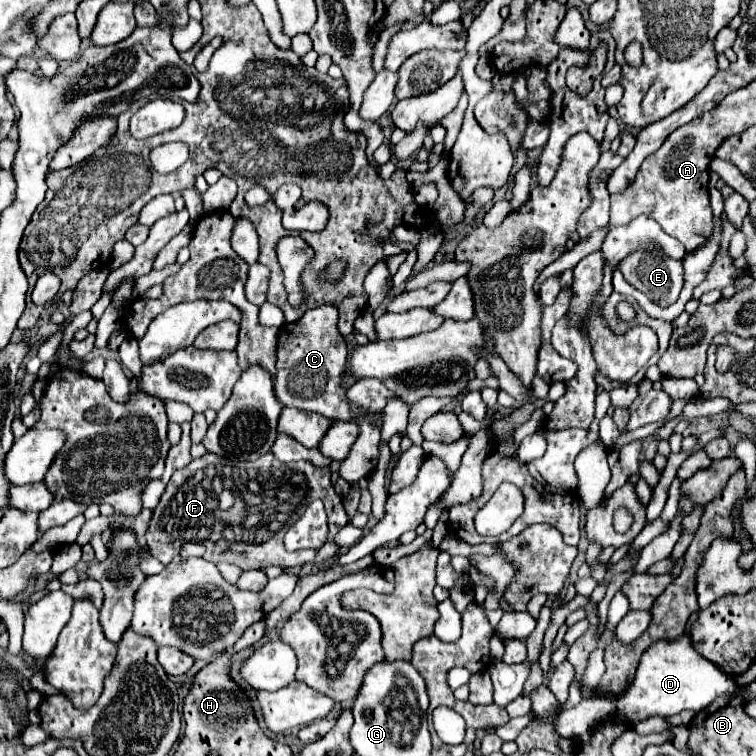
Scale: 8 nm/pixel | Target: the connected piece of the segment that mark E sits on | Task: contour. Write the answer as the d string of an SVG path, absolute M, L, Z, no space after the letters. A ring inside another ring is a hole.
M652 243L648 249L638 249L634 255L628 255L624 261L620 261L618 269L632 287L642 291L660 307L672 305L684 285L682 261L664 257L656 243Z

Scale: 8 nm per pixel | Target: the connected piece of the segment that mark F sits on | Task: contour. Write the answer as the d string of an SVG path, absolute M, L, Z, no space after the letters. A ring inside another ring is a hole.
M206 453L172 475L146 531L148 549L152 557L168 565L180 553L184 543L202 543L206 547L206 561L228 561L244 571L266 569L268 565L302 567L306 563L338 559L340 545L336 545L334 535L348 523L348 513L344 509L342 495L336 493L330 481L330 473L330 467L316 467L310 461L280 463L272 453L250 463L228 461L220 455ZM248 485L252 485L256 493L250 493ZM222 491L228 491L232 499L226 507L222 503ZM300 499L324 501L326 513L330 515L330 535L322 549L290 553L284 549L282 537L286 533L286 523L290 523L292 517L292 505L300 503ZM226 549L232 553L224 553Z

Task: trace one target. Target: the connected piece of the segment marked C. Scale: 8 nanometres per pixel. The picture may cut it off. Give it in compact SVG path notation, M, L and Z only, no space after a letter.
M332 303L318 309L310 309L302 319L280 327L278 359L274 391L284 407L296 407L302 411L316 411L334 421L350 421L352 411L342 387L344 371L348 365L348 345L338 331L338 307Z

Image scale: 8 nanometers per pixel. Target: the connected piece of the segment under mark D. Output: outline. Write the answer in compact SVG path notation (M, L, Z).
M684 635L672 643L660 641L648 647L648 651L640 659L632 687L618 699L616 717L626 725L636 725L638 721L644 721L648 717L654 715L672 717L684 709L698 713L712 699L720 695L730 695L734 691L736 691L734 679L728 679L728 675L724 675L718 667L714 667L714 663L700 657L694 651L688 635Z

